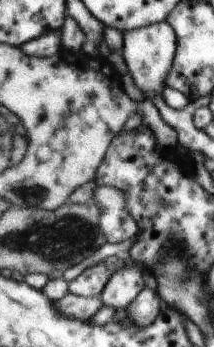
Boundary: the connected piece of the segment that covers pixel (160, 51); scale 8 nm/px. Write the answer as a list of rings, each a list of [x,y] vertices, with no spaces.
[[[160,21],[145,27],[125,30],[123,33],[123,45],[121,56],[127,66],[134,84],[145,94],[145,103],[149,103],[153,96],[161,94],[164,88],[166,73],[170,70],[174,51],[176,50],[176,37],[172,27],[164,21]]]

